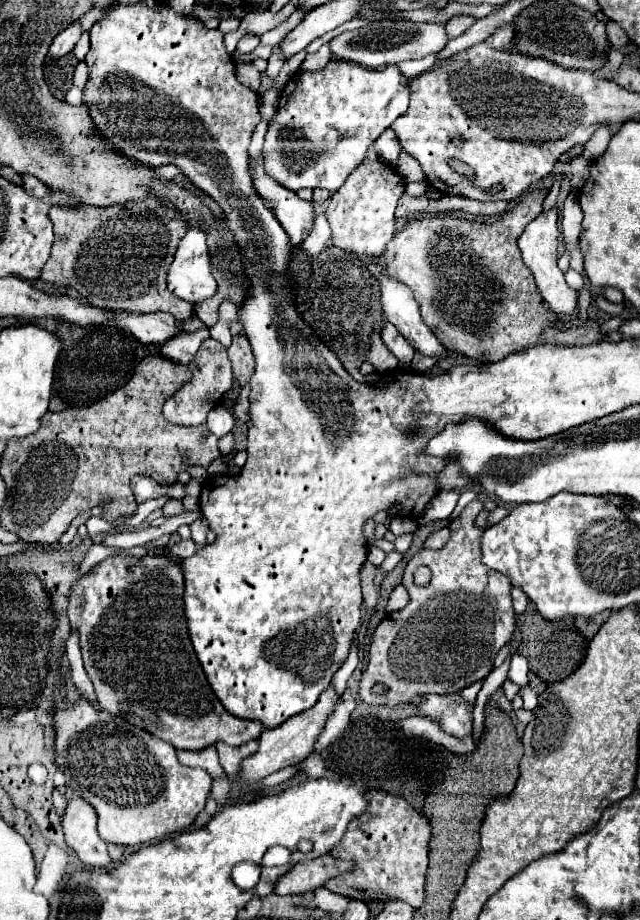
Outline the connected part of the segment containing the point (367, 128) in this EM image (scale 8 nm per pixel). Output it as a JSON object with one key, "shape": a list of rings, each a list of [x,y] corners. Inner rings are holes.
{"shape":[[[331,60],[325,70],[319,72],[299,72],[295,74],[281,92],[277,116],[269,122],[265,144],[263,144],[263,158],[265,158],[265,172],[285,186],[287,190],[301,190],[301,188],[325,188],[325,190],[339,190],[341,182],[363,162],[369,146],[391,126],[399,116],[405,114],[409,106],[409,86],[407,78],[397,70],[397,66],[385,66],[383,70],[369,70],[353,62]]]}

